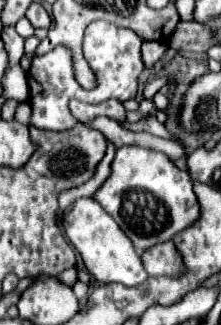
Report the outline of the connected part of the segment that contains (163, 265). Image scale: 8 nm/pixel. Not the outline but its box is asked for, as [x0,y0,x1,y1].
[142,242,182,276]

